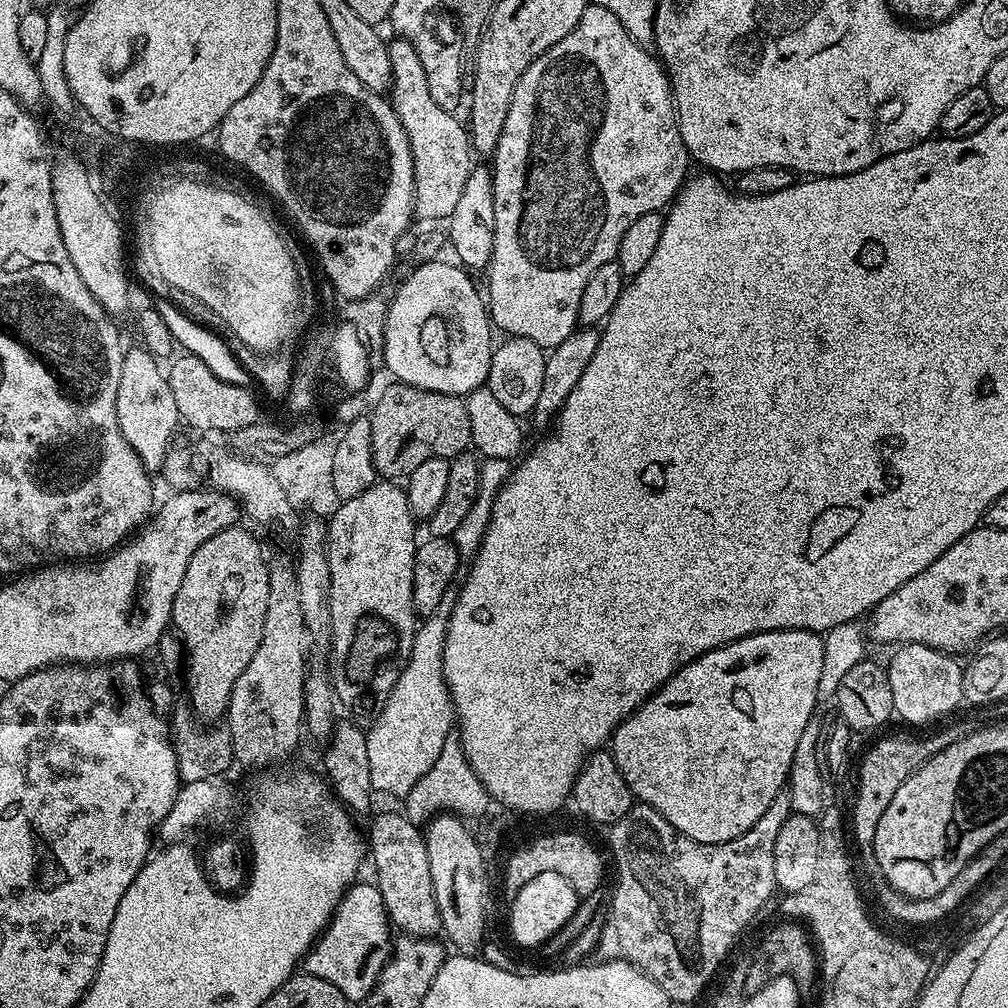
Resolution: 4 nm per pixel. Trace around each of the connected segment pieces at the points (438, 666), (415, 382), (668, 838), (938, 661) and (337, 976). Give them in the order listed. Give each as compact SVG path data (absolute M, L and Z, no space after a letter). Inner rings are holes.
M444 599L439 604L439 613L425 617L417 627L411 656L406 667L389 694L387 702L375 717L374 727L366 732L370 761L370 778L373 789L404 798L416 782L432 766L442 748L446 736L453 731L455 708L452 696L445 686L444 650L445 638L448 633L448 617L453 601Z
M437 258L428 263L417 263L413 267L413 272L401 282L400 289L393 296L390 296L388 300L388 313L386 314L386 322L384 323L384 368L386 372L392 375L391 379L393 381L409 384L418 390L428 390L430 392L437 392L438 394L464 398L467 397L469 392L474 391L476 388L485 387L488 383L490 362L492 361L492 353L494 351L494 339L492 340L494 325L481 289L479 292L471 278L468 277L471 275L459 263L451 262L452 264L443 264L442 261L443 259Z
M781 794L774 798L774 802L770 802L770 810L766 810L766 814L762 814L762 818L758 818L758 822L754 822L754 826L750 830L746 830L746 834L742 834L730 842L703 844L694 842L694 838L686 838L686 834L682 834L674 826L670 826L670 822L666 822L666 818L662 818L662 814L658 814L658 810L654 810L650 805L633 803L632 809L610 828L612 856L616 859L617 876L616 893L613 894L612 906L610 905L610 928L616 931L616 940L620 943L621 950L624 951L621 952L623 959L634 965L635 968L642 969L651 980L659 980L660 984L667 989L670 997L695 1001L700 996L697 988L707 989L709 987L708 979L719 970L720 963L727 958L728 951L736 944L736 939L743 934L744 927L763 910L764 903L771 898L772 892L777 891L774 878L774 842L778 842L778 830L782 830L786 818L791 815L793 815L791 798L788 794Z
M901 644L895 649L892 661L887 661L890 694L894 698L893 713L908 724L928 724L939 716L955 710L964 700L962 664L955 655L939 652L925 644Z
M357 882L348 889L336 913L332 915L332 921L304 957L302 968L307 975L317 976L338 986L338 990L342 990L348 1000L359 1002L368 997L370 978L386 966L393 943L394 932L377 885Z

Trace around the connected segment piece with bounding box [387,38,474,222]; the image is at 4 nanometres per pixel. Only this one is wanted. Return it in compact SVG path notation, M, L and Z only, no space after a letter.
M392 38L387 41L390 54L390 74L392 87L390 89L390 103L398 122L402 122L402 130L406 130L406 138L410 142L410 150L414 158L414 182L416 183L416 202L414 212L424 220L447 221L454 206L458 206L458 198L462 194L462 186L466 186L468 172L474 167L474 153L472 143L468 141L468 129L463 123L455 119L453 113L442 110L434 98L430 98L430 86L426 86L426 70L422 70L422 62L407 40Z

